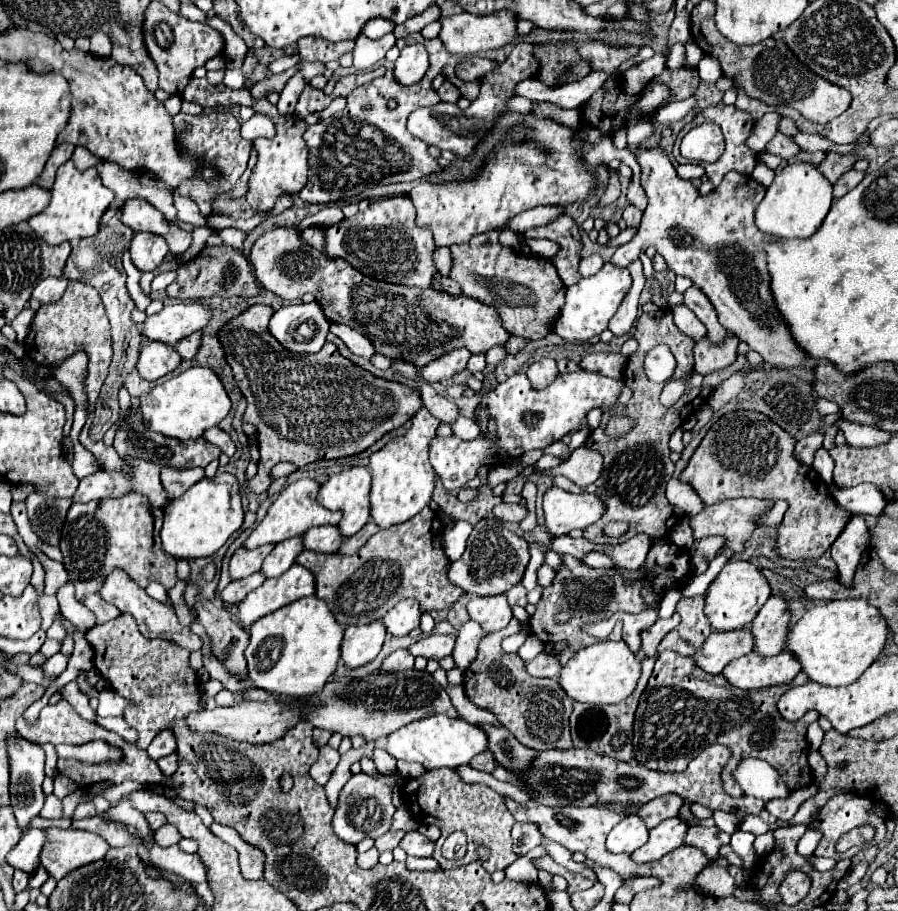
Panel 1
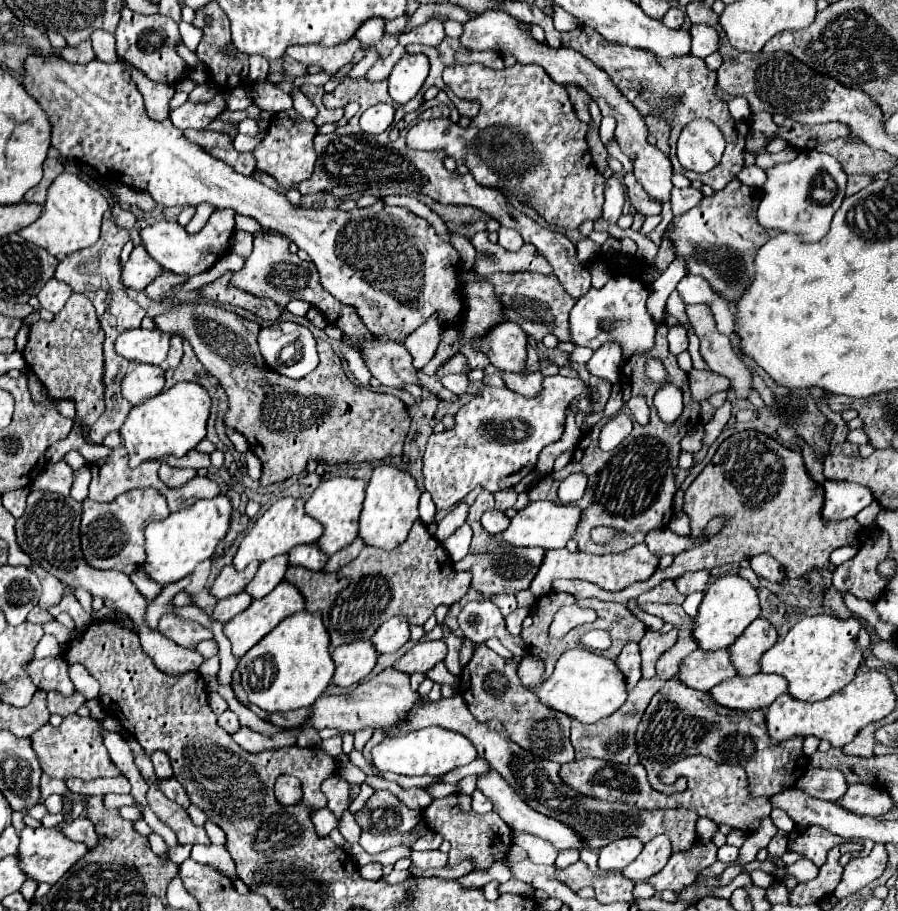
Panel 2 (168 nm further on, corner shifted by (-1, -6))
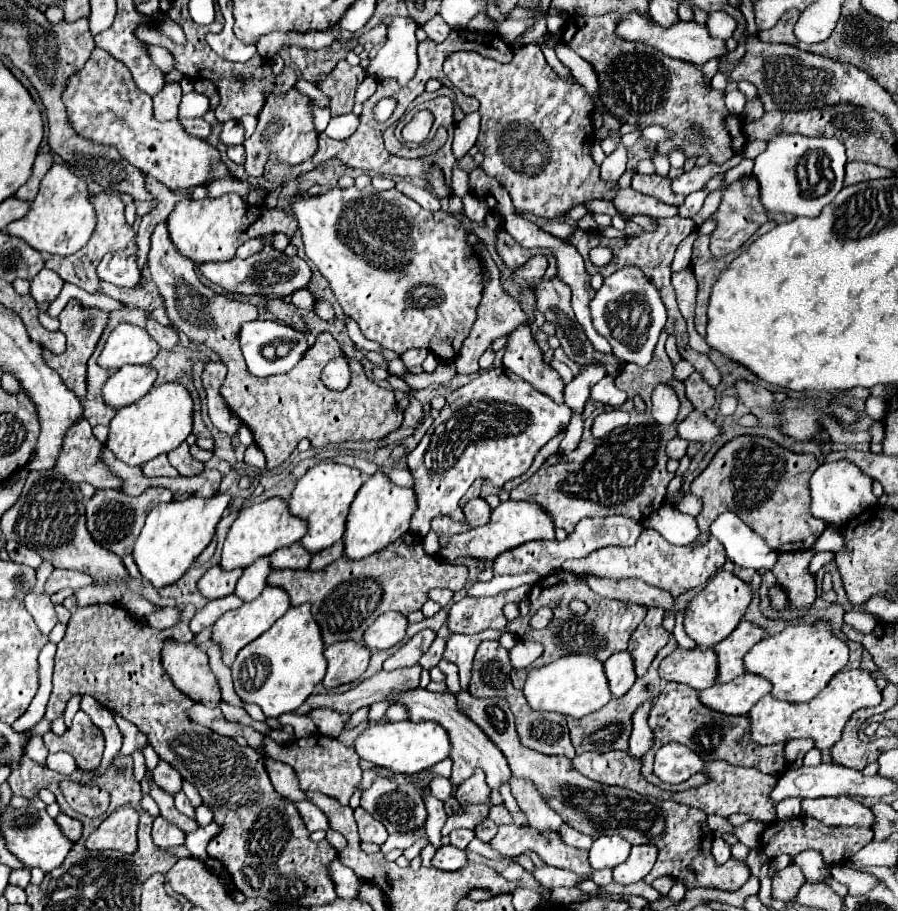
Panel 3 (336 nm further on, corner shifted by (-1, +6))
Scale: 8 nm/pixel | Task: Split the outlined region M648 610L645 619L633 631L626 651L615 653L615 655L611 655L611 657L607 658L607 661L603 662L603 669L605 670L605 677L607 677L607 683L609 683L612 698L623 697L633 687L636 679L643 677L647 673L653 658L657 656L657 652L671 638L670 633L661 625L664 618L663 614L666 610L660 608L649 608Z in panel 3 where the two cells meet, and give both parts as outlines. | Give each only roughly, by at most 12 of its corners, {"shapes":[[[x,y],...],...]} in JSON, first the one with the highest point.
{"shapes":[[[649,608],[626,649],[635,675],[647,673],[671,638],[661,625],[666,610]],[[627,650],[608,657],[603,669],[612,698],[638,679]]]}

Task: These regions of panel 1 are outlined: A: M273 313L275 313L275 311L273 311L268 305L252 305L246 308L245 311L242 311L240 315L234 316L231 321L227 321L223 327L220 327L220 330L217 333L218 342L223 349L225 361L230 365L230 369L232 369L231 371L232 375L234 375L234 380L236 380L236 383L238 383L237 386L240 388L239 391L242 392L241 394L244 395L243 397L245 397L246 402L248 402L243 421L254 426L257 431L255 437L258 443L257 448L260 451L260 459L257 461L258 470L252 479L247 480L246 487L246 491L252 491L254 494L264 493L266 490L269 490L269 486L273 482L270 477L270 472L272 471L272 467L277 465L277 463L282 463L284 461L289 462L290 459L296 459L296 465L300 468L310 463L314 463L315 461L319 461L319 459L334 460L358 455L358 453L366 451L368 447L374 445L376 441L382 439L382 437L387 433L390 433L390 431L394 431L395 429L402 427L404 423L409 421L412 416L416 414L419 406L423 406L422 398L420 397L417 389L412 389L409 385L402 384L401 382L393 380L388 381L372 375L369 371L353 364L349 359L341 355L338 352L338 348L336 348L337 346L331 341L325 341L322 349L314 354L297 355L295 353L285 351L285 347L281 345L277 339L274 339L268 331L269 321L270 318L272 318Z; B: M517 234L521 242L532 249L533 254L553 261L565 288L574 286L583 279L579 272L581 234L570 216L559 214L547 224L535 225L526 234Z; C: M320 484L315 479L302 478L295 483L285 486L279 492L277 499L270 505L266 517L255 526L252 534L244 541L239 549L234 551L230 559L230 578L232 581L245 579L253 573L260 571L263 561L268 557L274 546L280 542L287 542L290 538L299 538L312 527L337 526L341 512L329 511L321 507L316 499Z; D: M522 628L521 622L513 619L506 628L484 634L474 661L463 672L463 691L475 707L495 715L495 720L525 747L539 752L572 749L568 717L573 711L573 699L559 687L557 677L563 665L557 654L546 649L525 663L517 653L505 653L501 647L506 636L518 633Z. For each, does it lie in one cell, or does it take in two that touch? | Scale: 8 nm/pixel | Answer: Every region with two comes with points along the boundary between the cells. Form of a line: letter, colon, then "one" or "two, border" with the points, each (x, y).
A: one
B: two, border (525, 235), (533, 238), (547, 238), (555, 242), (559, 248), (551, 259)
C: two, border (243, 546), (247, 549), (263, 545), (273, 546)
D: two, border (525, 663), (525, 671), (532, 677), (556, 679)

